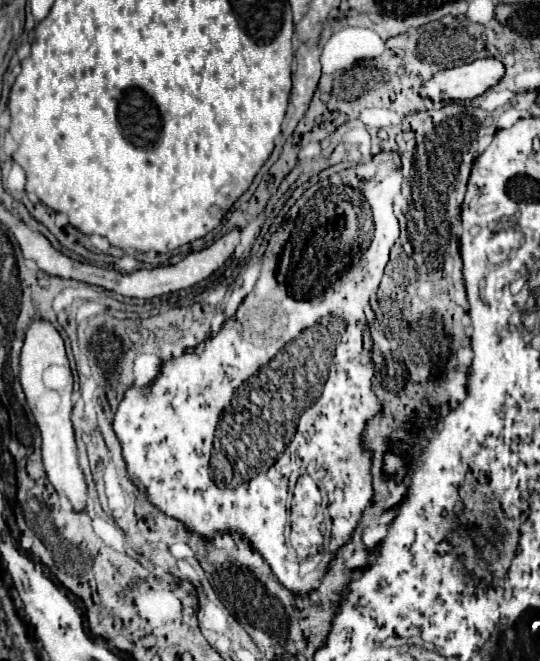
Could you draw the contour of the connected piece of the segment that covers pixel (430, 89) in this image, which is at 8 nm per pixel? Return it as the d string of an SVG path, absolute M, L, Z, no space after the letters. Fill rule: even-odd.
M496 58L474 60L464 66L436 72L420 86L420 96L432 102L472 100L494 86L504 74L504 64Z

